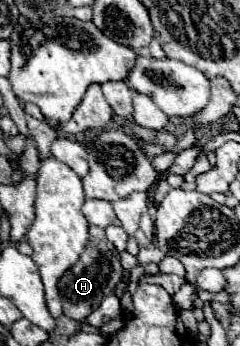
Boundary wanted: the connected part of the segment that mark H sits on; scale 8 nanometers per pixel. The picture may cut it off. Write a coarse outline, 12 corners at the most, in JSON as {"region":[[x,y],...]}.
{"region":[[105,230],[59,278],[63,314],[85,322],[123,278]]}

